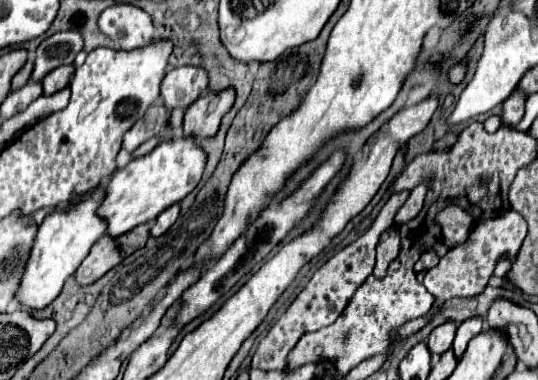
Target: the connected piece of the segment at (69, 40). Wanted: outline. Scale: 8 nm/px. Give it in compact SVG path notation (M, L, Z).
M63 31L47 37L37 47L35 69L31 73L31 81L41 81L49 71L61 65L71 65L75 55L81 51L83 39L77 31Z

